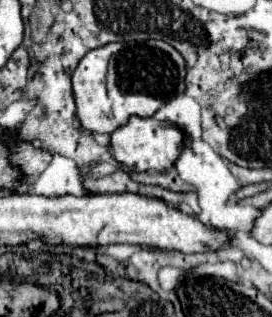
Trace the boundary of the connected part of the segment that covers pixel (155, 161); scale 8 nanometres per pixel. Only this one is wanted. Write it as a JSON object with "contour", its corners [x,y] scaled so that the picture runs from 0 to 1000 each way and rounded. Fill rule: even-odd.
{"contour":[[[482,366],[460,397],[430,404],[408,423],[408,486],[467,536],[511,536],[511,543],[577,536],[577,543],[607,543],[658,498],[665,467],[673,467],[673,435],[680,435],[680,423],[651,397],[599,391],[599,385],[570,379],[570,372]]]}

